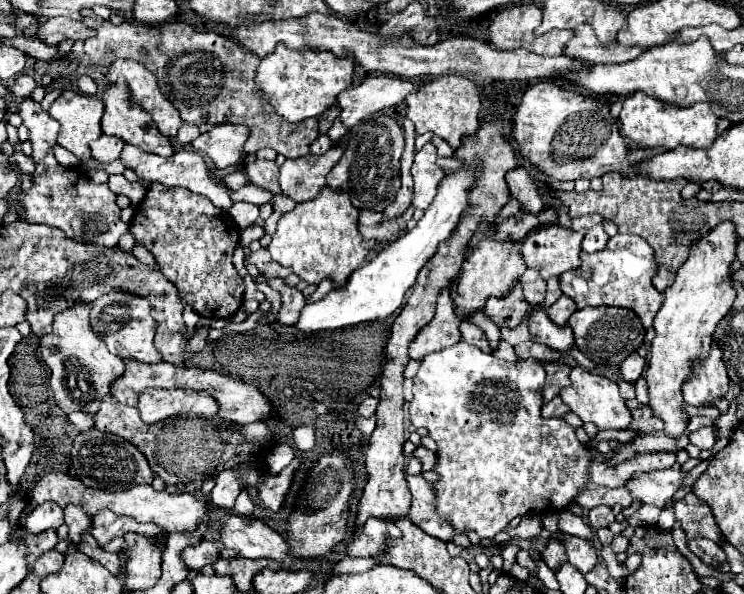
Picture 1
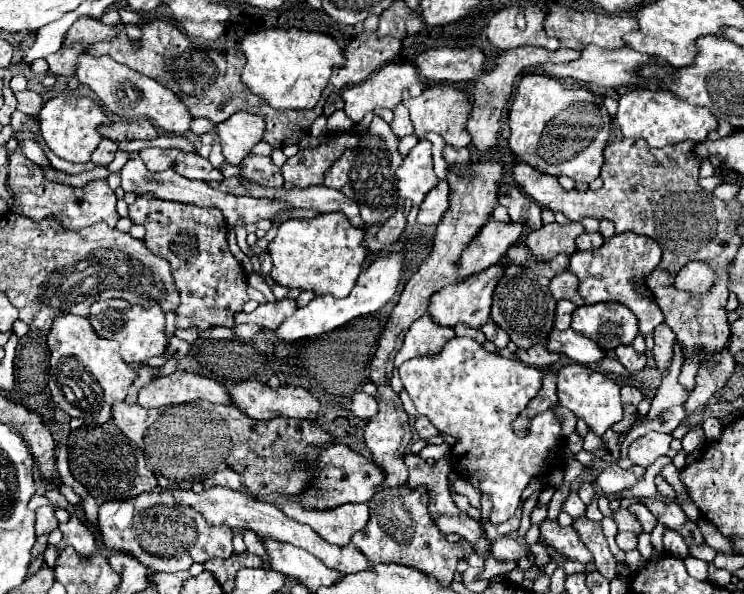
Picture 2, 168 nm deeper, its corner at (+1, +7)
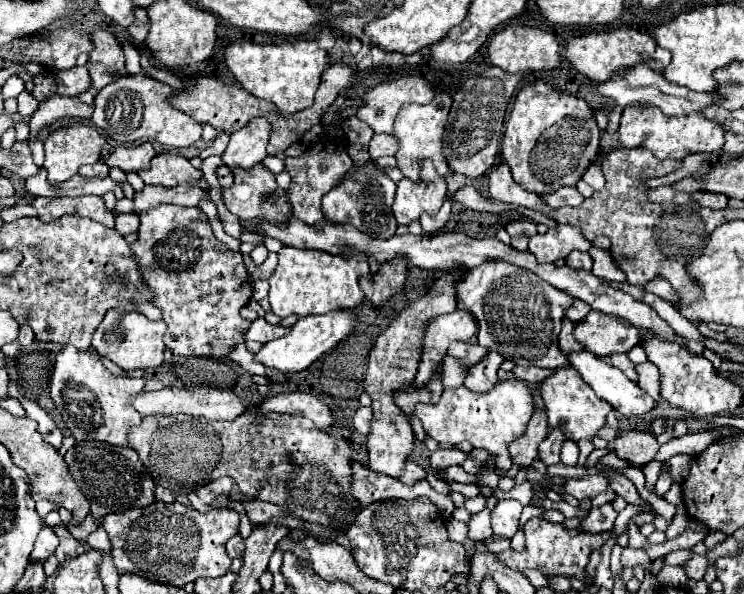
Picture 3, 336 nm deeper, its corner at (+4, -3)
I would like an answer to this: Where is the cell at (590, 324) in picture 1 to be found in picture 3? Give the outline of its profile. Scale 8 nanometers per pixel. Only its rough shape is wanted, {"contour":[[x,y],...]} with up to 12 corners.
{"contour":[[597,310],[573,336],[595,356],[629,352],[635,326]]}

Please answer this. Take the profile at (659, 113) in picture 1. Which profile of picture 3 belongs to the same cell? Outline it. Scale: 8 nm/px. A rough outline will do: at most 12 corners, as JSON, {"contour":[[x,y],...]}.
{"contour":[[627,106],[619,140],[657,160],[719,152],[723,130],[699,112]]}

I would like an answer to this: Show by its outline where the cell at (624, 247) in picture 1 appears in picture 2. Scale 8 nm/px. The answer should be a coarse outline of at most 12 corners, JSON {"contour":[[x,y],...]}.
{"contour":[[616,234],[576,252],[570,272],[586,304],[620,302],[648,336],[664,322],[636,294],[662,258],[652,238]]}

